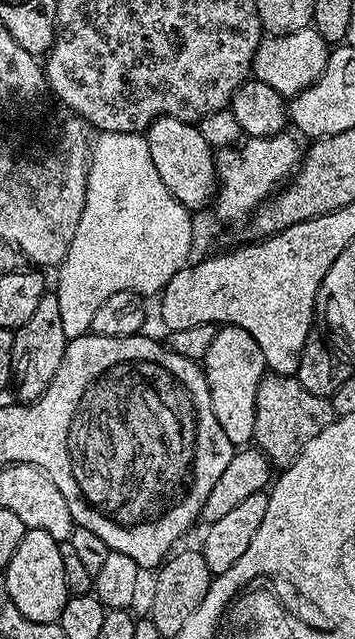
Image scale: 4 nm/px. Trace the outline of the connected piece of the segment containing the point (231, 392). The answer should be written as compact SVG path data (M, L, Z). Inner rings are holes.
M232 325L222 326L215 341L211 341L211 349L207 349L203 370L211 389L211 409L215 409L215 418L219 420L219 425L223 425L227 441L231 441L235 449L252 444L255 433L255 397L267 374L263 349L259 349L255 337L251 337L247 329Z

